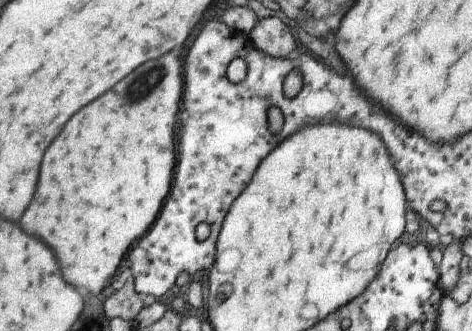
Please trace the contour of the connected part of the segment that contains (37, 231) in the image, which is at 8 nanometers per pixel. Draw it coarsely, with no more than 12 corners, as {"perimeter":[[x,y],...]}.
{"perimeter":[[176,54],[48,146],[20,226],[100,294],[171,191]]}

